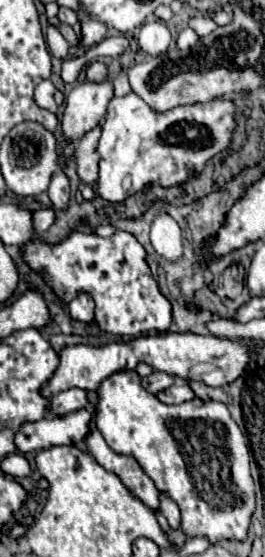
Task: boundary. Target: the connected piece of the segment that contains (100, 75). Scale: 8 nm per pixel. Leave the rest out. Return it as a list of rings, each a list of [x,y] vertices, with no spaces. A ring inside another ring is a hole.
[[[90,63],[86,79],[88,81],[104,81],[106,79],[106,65],[104,63]]]

